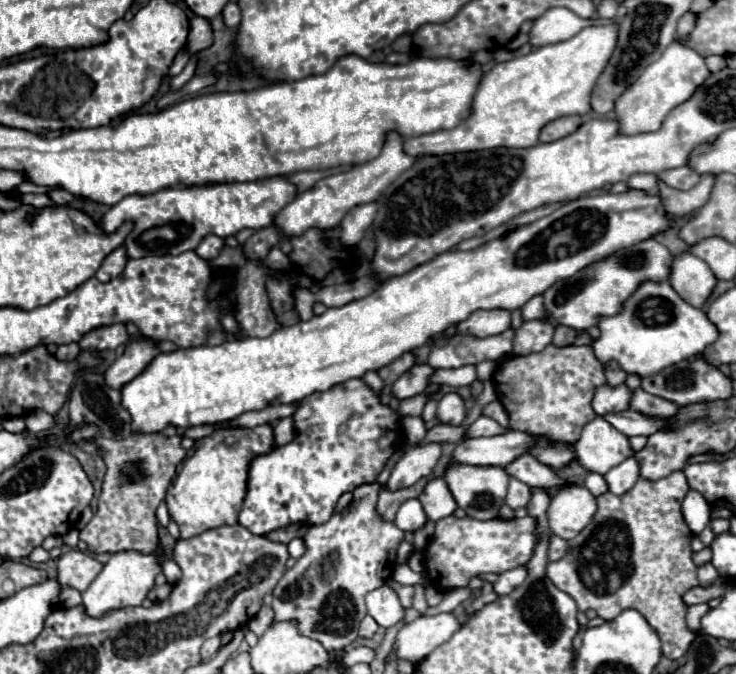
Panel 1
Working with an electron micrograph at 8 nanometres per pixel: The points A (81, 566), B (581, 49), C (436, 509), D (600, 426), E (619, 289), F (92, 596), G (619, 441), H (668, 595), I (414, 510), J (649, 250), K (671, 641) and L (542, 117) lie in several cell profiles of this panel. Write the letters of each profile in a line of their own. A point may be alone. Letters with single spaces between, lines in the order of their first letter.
A
B L
C
D G
E J
F
H K
I

